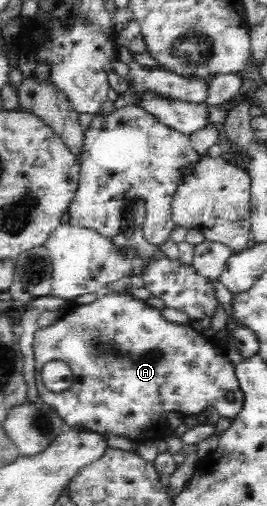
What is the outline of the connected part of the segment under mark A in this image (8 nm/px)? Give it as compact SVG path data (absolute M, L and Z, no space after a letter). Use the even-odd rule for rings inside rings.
M126 290L121 292L101 292L100 296L92 303L85 305L72 306L66 313L64 313L54 325L37 329L34 334L33 341L34 356L35 356L35 381L36 388L43 403L52 407L64 421L66 427L78 427L83 431L90 431L91 433L99 433L101 436L105 434L117 434L128 437L128 439L145 442L155 437L161 437L169 431L167 424L168 416L172 413L178 415L197 415L207 409L213 407L217 410L220 417L227 417L233 419L239 414L244 407L244 396L241 392L241 387L238 384L237 377L235 376L235 367L225 356L225 349L221 348L210 339L207 339L200 332L192 329L191 324L178 325L176 322L166 320L161 313L161 310L154 308L143 300L135 298L131 293ZM49 361L64 361L72 371L73 384L66 391L61 393L53 393L49 391L43 383L41 377L41 370L45 363ZM227 395L233 395L233 401L227 399Z

